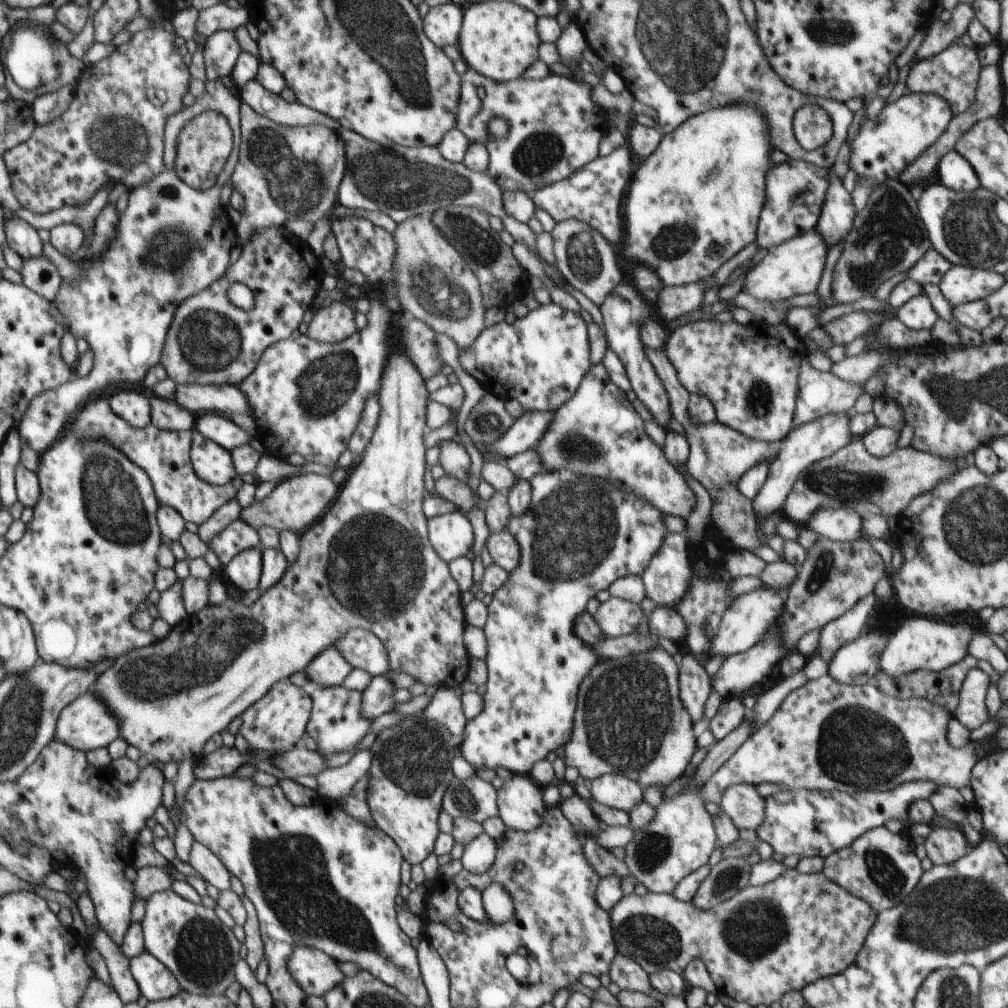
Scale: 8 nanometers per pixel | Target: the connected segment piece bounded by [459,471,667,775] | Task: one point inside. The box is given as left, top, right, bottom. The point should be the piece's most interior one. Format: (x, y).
(579, 536)

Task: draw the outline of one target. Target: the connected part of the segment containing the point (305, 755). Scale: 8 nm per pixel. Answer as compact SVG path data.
M295 747L287 752L274 753L270 762L283 772L286 779L296 779L298 776L316 776L327 770L326 759L316 751Z

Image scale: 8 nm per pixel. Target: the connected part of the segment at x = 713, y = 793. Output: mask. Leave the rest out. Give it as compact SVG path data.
M830 676L806 682L792 690L772 718L754 730L749 738L716 770L705 783L706 803L720 805L724 792L732 784L757 786L763 782L776 785L780 791L808 790L828 792L838 790L855 794L864 790L888 791L906 782L934 782L938 786L956 788L970 786L971 771L977 762L994 753L993 736L990 734L977 742L966 742L962 748L950 746L946 728L954 717L948 710L926 698L898 699L882 694L876 684L838 684Z

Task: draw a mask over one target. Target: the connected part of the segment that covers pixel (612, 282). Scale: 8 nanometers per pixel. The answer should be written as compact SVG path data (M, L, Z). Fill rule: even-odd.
M581 220L558 222L551 235L554 239L557 270L574 289L600 307L604 298L623 280L613 246L608 244L594 228L586 226L586 222Z

